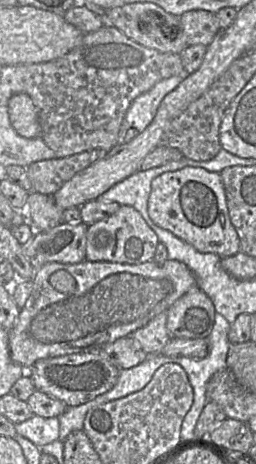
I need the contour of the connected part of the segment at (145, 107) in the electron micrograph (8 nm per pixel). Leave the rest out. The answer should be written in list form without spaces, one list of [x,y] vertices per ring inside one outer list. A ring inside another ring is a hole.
[[[172,76],[156,83],[150,90],[139,95],[128,108],[119,130],[118,144],[123,144],[128,129],[134,128],[139,133],[149,125],[148,120],[157,112],[164,97],[173,91],[183,78]]]

